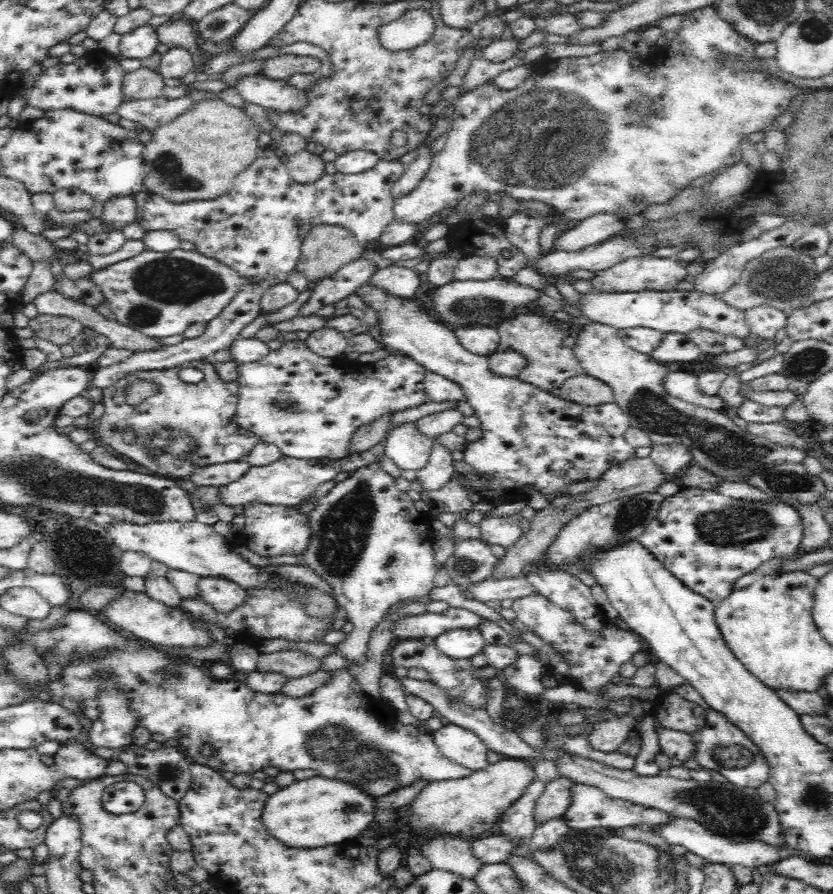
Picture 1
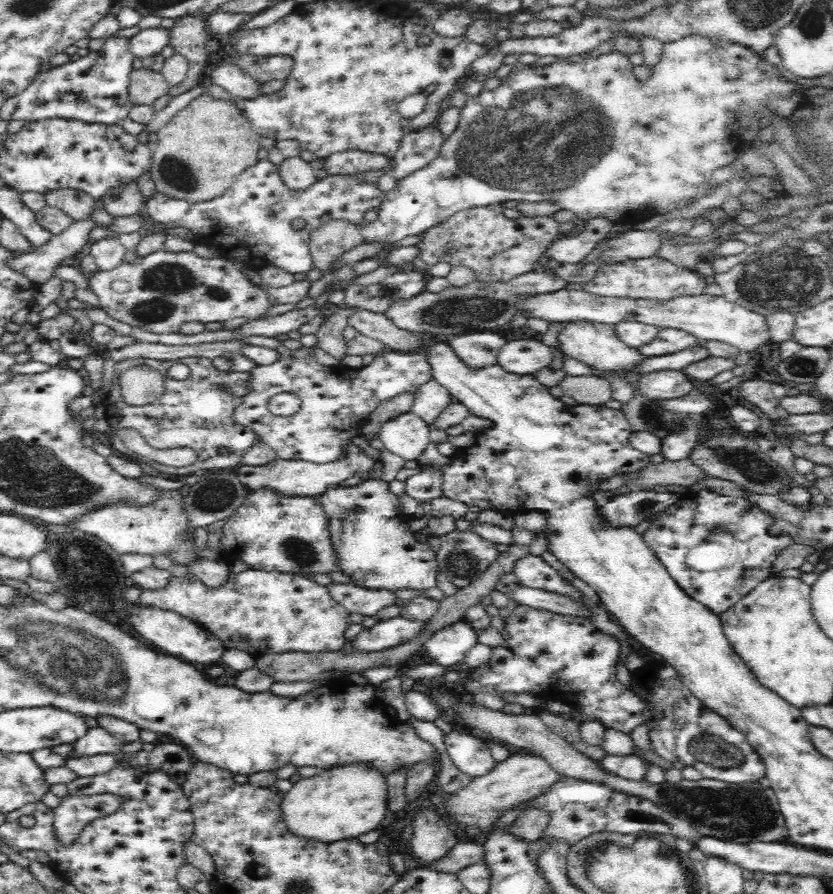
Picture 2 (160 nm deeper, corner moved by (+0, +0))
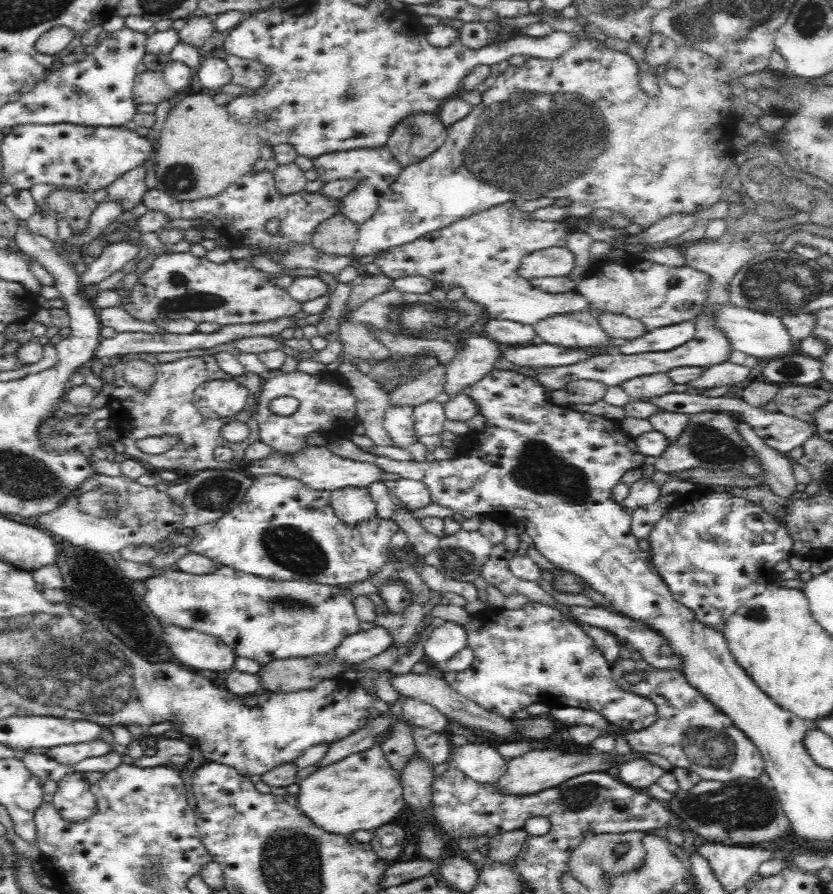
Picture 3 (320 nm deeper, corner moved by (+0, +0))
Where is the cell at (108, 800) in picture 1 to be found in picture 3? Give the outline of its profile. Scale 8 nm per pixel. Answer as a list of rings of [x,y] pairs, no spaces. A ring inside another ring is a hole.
[[[72,769],[57,782],[51,802],[65,821],[80,822],[94,814],[92,810],[96,808],[96,803],[91,793],[92,784],[86,780],[85,773]]]

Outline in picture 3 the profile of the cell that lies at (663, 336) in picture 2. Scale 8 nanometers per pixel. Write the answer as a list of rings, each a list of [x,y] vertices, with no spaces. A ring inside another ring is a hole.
[[[684,321],[675,325],[665,326],[653,331],[647,331],[641,337],[626,341],[618,350],[625,355],[640,353],[667,353],[695,335],[695,321]]]

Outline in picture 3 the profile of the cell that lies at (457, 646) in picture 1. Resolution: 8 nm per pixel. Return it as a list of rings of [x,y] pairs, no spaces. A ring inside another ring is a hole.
[[[444,622],[429,633],[424,643],[425,656],[438,666],[454,657],[456,652],[466,647],[467,635],[464,626]]]

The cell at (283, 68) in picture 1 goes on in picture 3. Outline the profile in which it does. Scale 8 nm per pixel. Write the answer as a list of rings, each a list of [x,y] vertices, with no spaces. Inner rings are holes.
[[[227,55],[226,64],[230,69],[230,83],[250,90],[264,86],[266,82],[266,66],[244,58]]]

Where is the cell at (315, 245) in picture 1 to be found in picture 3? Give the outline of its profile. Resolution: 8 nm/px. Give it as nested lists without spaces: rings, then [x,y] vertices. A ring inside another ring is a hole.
[[[341,213],[322,221],[314,229],[312,246],[336,256],[350,256],[359,237],[359,225]]]

